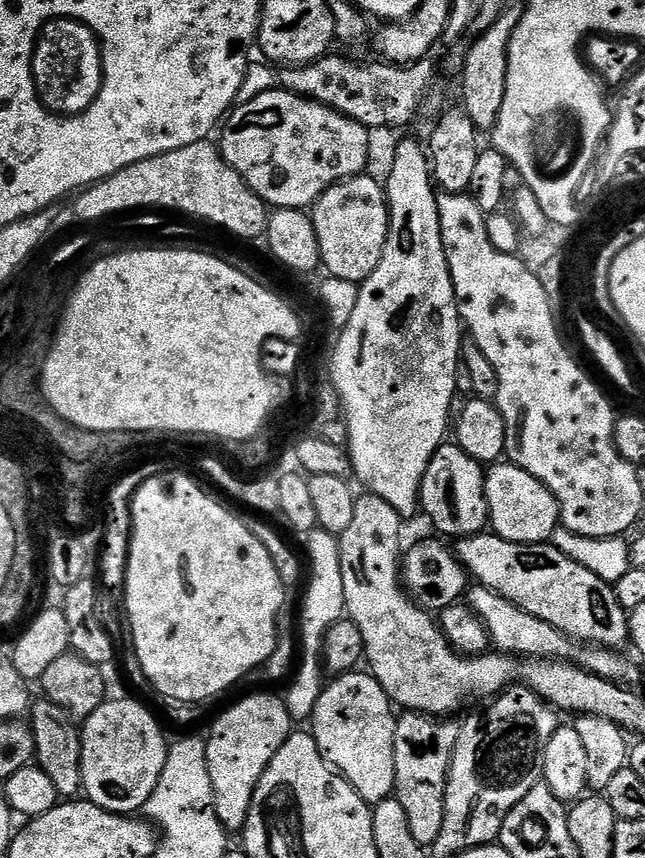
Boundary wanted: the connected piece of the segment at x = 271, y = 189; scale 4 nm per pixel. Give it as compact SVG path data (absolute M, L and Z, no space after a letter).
M273 90L258 94L254 102L236 104L223 121L219 136L218 147L224 160L231 168L238 170L246 186L250 186L250 190L254 190L254 194L258 194L258 198L273 209L307 209L339 180L349 180L351 176L361 175L367 169L364 167L368 164L369 129L338 114L338 110L330 106L322 106L307 100L305 96L296 96L293 92Z

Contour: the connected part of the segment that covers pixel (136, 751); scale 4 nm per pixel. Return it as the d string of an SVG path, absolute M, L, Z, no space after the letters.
M135 698L124 701L105 699L104 704L83 721L80 741L83 795L111 812L139 813L150 794L154 794L158 778L162 778L162 766L166 766L170 747L151 710L143 708Z

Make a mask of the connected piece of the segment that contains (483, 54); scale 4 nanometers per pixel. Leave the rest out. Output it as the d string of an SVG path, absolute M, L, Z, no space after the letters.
M516 2L509 3L500 16L485 32L475 37L472 48L467 49L464 67L459 73L460 96L464 99L463 111L467 112L472 124L480 132L491 131L502 110L502 98L506 96L506 70L508 69L508 46L510 38L524 13L523 7Z

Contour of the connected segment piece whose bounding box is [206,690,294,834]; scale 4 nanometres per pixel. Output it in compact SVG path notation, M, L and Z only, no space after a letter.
M260 690L257 696L248 696L245 700L240 700L237 704L232 704L216 721L212 724L212 733L206 736L206 766L208 767L208 773L210 774L210 786L214 786L214 814L218 814L218 822L222 822L225 832L229 834L243 833L246 822L248 821L248 815L250 814L250 802L254 798L254 790L258 786L258 782L262 778L262 774L266 770L266 766L270 766L270 758L274 758L274 754L278 754L278 750L286 742L286 738L292 735L294 731L294 723L287 712L287 706L285 701L280 696L267 696L267 691Z

